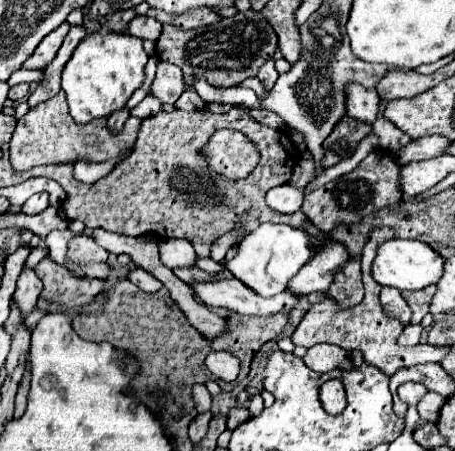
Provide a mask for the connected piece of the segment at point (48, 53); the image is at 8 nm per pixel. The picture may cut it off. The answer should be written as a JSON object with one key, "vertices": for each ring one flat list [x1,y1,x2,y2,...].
{"vertices":[[62,23,58,29,54,29,54,33,50,33,50,37,46,37,46,41,42,41,42,45,38,45,38,49,34,51,34,57,28,57,26,59,26,69,44,69,54,57,56,57,56,51,60,49,66,33,70,31,70,23]]}

